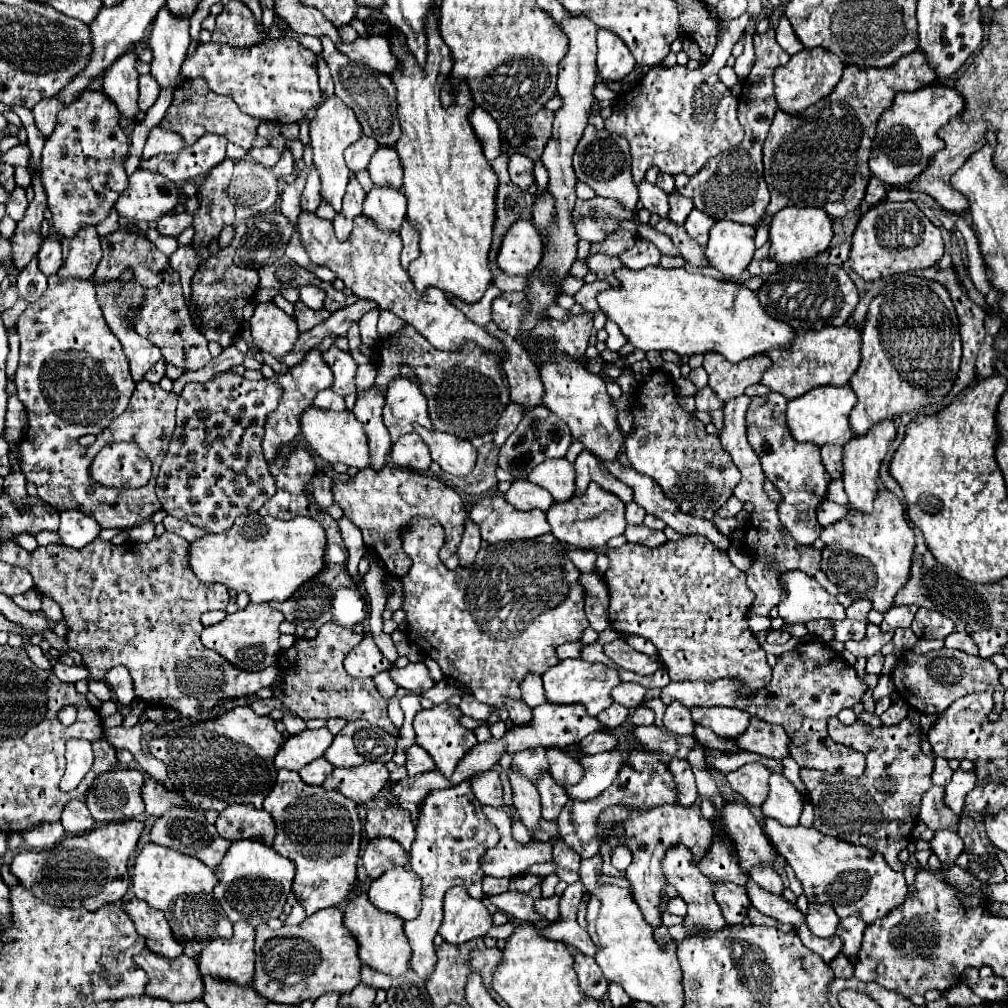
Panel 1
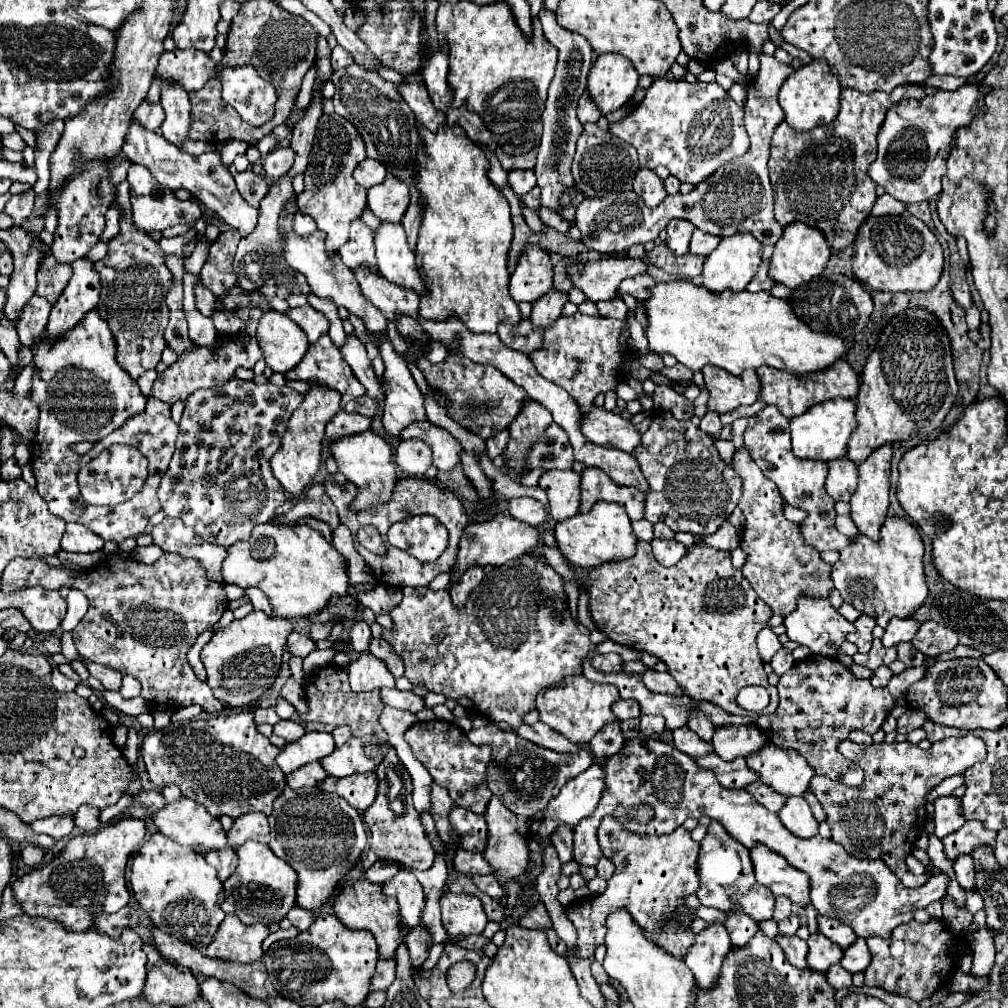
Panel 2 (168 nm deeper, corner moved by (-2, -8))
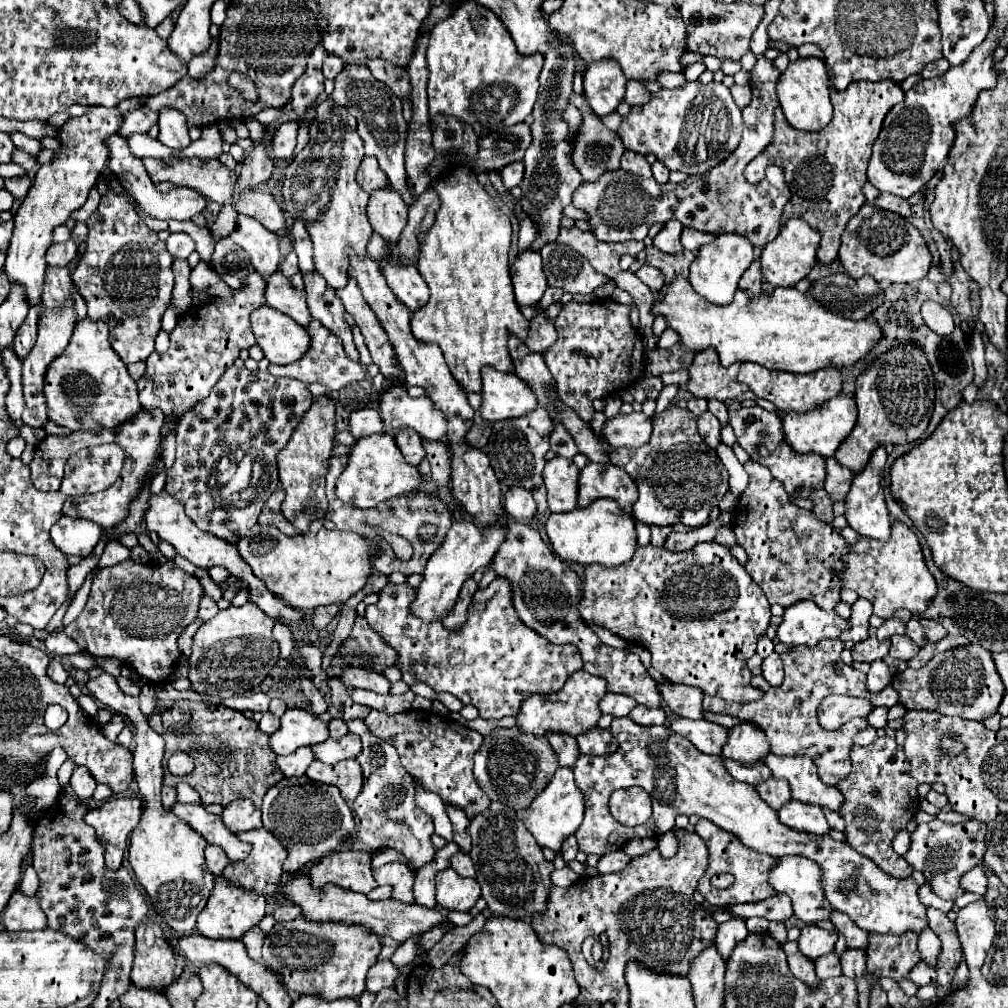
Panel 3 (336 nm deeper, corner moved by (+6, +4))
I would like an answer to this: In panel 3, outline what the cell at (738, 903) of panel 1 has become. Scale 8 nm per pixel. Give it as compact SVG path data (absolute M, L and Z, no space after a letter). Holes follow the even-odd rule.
M736 917L736 919L730 919L730 921L722 923L718 927L718 935L716 935L716 949L718 949L720 957L724 961L728 961L730 955L732 955L732 951L734 951L734 947L740 941L744 941L746 937L748 937L748 929L746 929L744 919Z

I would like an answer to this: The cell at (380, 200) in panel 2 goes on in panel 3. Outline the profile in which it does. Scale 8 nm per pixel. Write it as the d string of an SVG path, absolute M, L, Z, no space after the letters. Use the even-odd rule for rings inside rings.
M386 189L386 193L372 193L368 203L368 219L372 229L392 245L400 241L400 233L408 221L408 207L398 193Z

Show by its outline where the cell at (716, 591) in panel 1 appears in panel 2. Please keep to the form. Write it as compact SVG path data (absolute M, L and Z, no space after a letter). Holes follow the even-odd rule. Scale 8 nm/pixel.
M646 541L636 543L636 555L622 561L608 561L592 569L586 583L590 585L590 611L596 627L614 643L646 651L662 659L670 667L670 675L692 697L712 701L734 715L752 715L738 707L736 695L746 685L762 685L770 693L770 705L762 711L772 715L778 707L778 691L768 683L762 659L756 649L756 635L770 619L770 607L754 593L730 561L728 551L718 551L704 543L694 543L674 567L662 567L652 555Z

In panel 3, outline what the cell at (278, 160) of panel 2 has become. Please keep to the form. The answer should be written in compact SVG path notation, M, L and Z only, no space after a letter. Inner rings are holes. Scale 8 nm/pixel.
M292 119L288 123L282 123L276 133L274 133L274 157L278 159L288 159L294 155L296 147L296 135L298 135L298 121Z

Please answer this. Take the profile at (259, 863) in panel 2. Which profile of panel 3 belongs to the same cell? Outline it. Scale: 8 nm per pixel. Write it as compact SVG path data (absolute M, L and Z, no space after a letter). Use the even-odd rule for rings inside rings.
M264 827L252 831L240 831L238 837L242 841L250 841L252 851L242 861L242 865L228 865L226 877L234 885L248 887L262 895L276 895L278 881L282 877L282 863L286 861L288 853L282 843Z

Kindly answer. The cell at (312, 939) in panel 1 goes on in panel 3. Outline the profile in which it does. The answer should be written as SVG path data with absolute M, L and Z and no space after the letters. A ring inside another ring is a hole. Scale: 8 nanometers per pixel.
M298 917L296 921L274 925L274 929L264 939L262 957L272 967L272 971L282 975L282 983L286 985L286 989L298 991L300 995L320 995L322 999L332 1001L342 997L358 999L362 995L362 991L366 989L366 973L378 961L378 951L380 951L380 939L366 937L360 925L314 923L314 921L306 921L304 917Z

